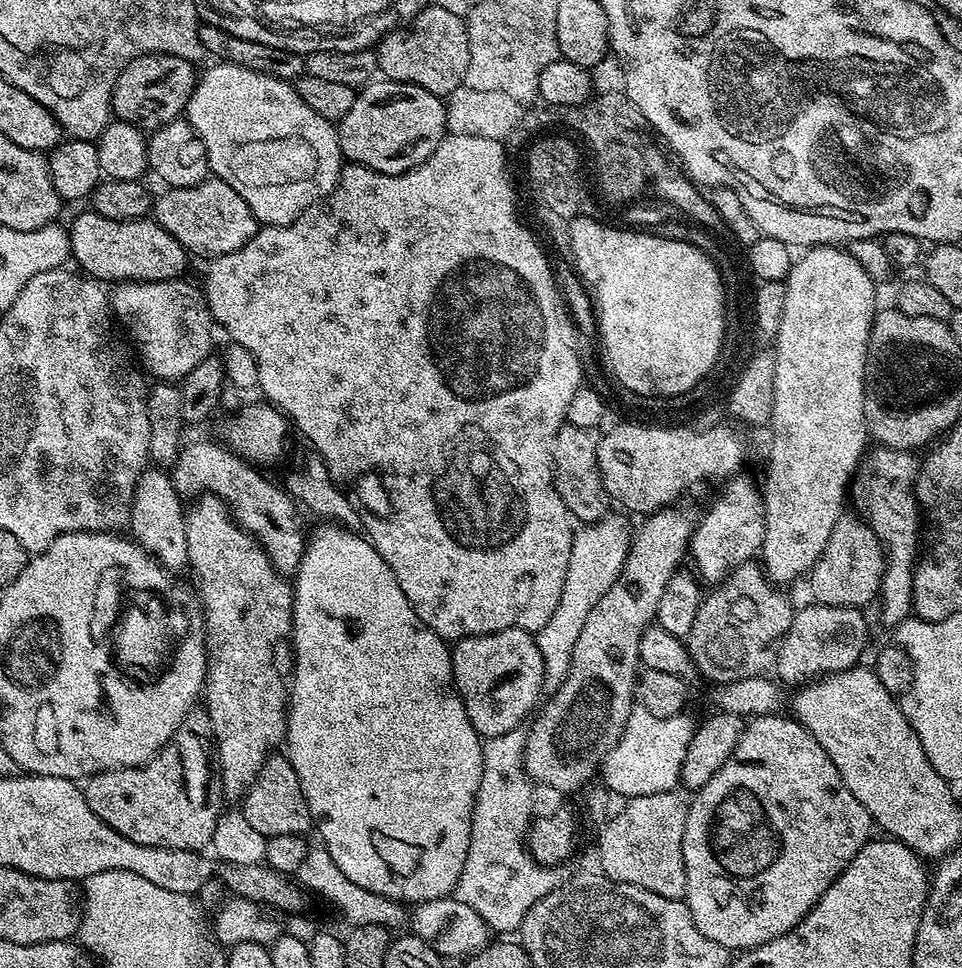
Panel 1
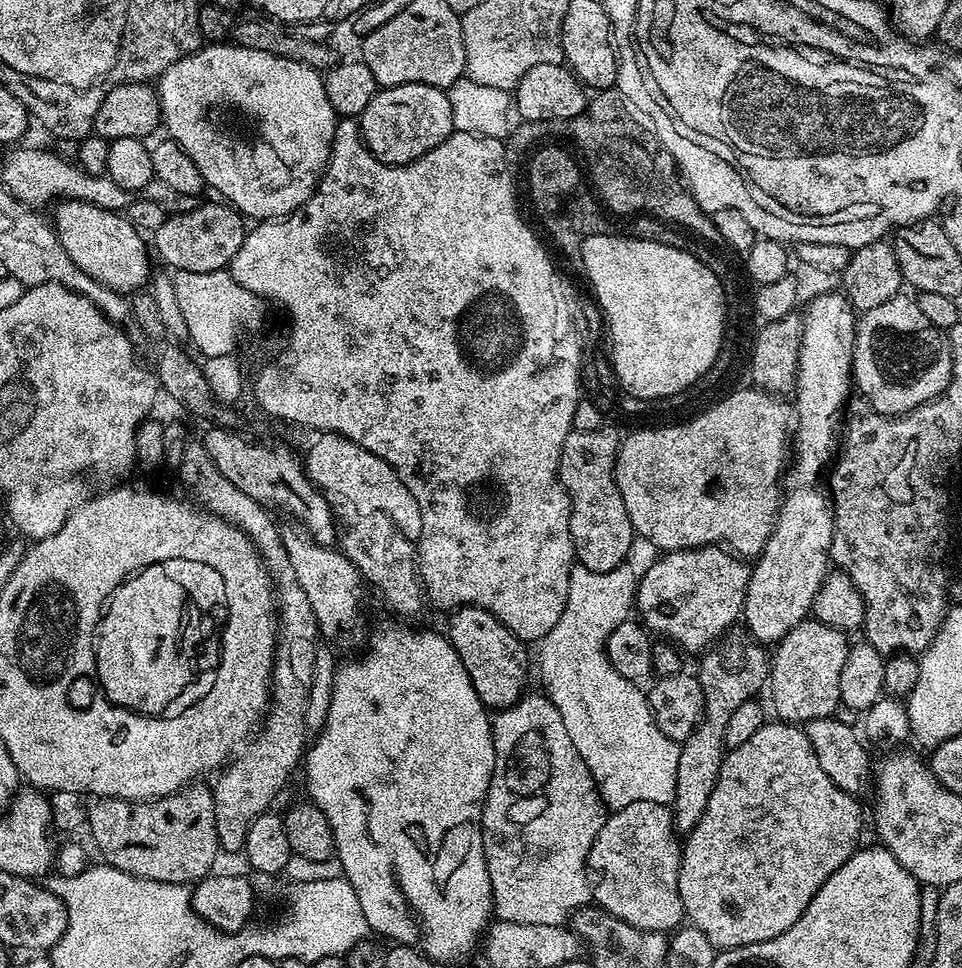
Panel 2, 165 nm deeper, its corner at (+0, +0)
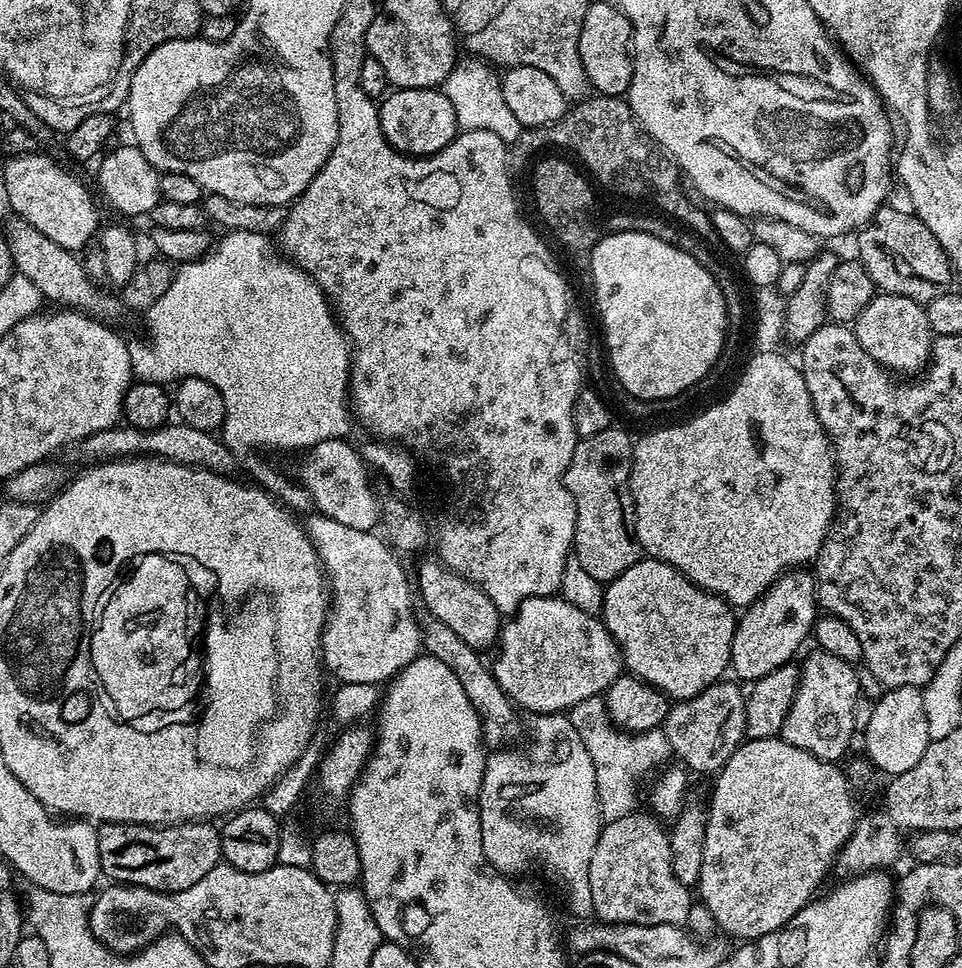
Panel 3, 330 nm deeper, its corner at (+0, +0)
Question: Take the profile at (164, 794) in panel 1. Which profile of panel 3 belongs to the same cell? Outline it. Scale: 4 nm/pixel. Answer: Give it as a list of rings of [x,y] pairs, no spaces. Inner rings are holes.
[[[104,822],[99,825],[98,857],[101,858],[100,870],[107,879],[121,884],[137,884],[140,888],[152,888],[156,892],[181,892],[190,890],[194,882],[206,878],[214,866],[221,863],[220,834],[208,822],[177,823],[167,826],[151,824],[113,824]]]

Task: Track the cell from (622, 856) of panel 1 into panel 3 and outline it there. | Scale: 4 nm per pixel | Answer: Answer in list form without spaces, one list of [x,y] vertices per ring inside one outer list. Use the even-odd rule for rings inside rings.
[[[637,810],[626,818],[609,820],[601,827],[590,858],[593,913],[609,924],[683,925],[694,903],[693,893],[674,878],[665,825],[663,828],[660,825],[663,823],[655,815],[643,811]]]

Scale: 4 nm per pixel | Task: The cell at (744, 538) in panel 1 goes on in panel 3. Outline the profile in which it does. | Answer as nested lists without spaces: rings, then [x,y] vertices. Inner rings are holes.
[[[642,558],[634,566],[630,566],[630,570],[626,570],[618,578],[607,581],[604,590],[604,607],[602,609],[602,621],[608,628],[610,635],[617,642],[620,653],[623,656],[623,667],[627,669],[631,675],[645,680],[647,684],[652,684],[659,692],[671,698],[673,701],[689,700],[698,694],[702,694],[702,690],[706,690],[706,686],[716,683],[729,671],[732,663],[732,643],[734,642],[734,634],[736,633],[736,625],[738,623],[737,613],[732,605],[720,596],[716,596],[713,592],[707,592],[704,588],[699,588],[692,581],[687,580],[680,571],[674,566],[670,566],[661,560],[653,560],[651,558]]]

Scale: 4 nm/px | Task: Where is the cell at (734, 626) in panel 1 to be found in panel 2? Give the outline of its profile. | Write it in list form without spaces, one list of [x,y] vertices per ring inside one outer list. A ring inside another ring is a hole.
[[[729,630],[713,643],[699,657],[700,685],[704,688],[704,714],[696,728],[679,745],[678,778],[676,779],[676,798],[674,801],[674,819],[676,831],[687,834],[698,826],[702,814],[706,810],[706,802],[710,802],[710,794],[714,794],[714,786],[718,782],[718,774],[722,770],[722,762],[726,755],[726,726],[730,717],[742,702],[753,699],[760,687],[770,680],[770,652],[759,640],[755,640],[747,630]]]

